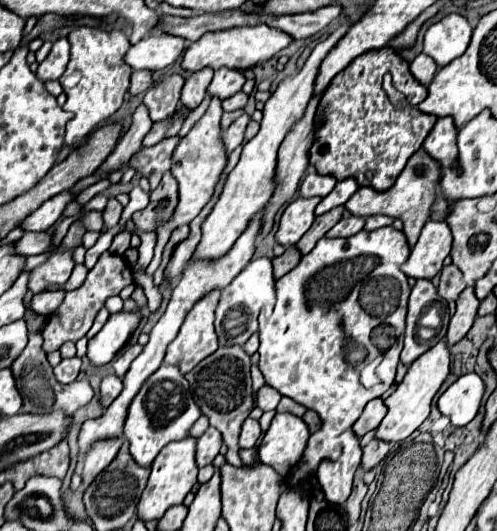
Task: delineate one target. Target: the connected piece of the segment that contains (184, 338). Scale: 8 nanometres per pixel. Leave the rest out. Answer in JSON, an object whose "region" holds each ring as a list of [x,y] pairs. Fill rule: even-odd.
{"region":[[[218,288],[202,296],[188,312],[178,336],[166,348],[164,362],[178,366],[182,374],[188,374],[200,360],[214,354],[218,348],[214,332],[214,310],[218,306],[218,298]]]}

